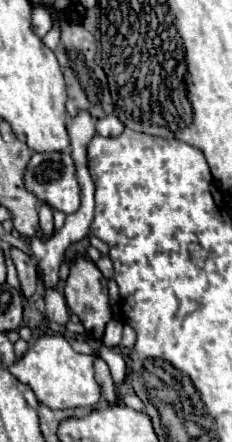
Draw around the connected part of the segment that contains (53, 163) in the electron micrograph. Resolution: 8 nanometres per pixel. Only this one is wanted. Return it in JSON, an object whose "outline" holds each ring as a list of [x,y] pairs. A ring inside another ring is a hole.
{"outline":[[[70,150],[34,154],[24,180],[26,188],[36,194],[38,200],[48,202],[54,210],[72,214],[80,206],[80,186]]]}

